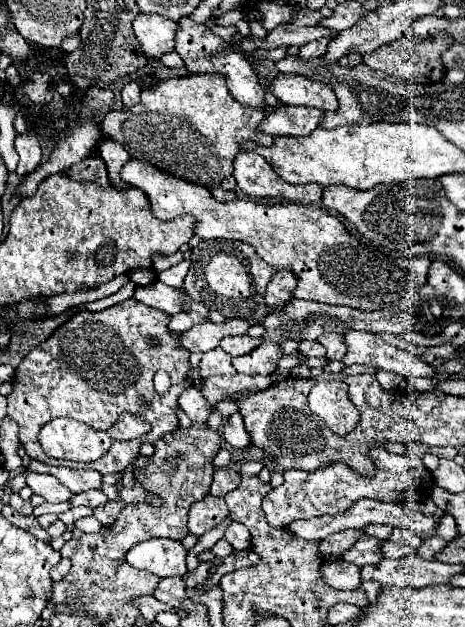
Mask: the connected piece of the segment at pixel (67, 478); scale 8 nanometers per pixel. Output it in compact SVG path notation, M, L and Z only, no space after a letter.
M32 460L30 462L30 470L40 472L40 474L52 474L54 478L58 478L64 486L68 486L74 494L78 492L86 492L90 488L102 488L102 474L94 472L94 470L72 470L72 468L56 468L56 466L48 466L44 462Z

